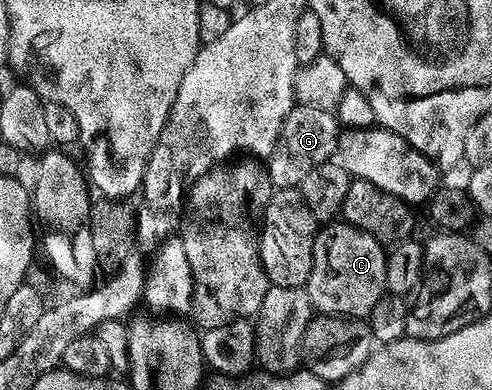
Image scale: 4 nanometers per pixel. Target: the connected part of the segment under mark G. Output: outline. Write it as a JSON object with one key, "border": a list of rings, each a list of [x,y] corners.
{"border":[[[295,105],[282,129],[282,135],[268,162],[270,181],[278,188],[298,188],[314,168],[320,168],[338,154],[340,123],[331,111]]]}

